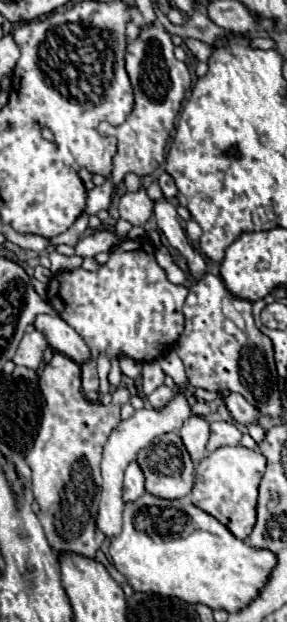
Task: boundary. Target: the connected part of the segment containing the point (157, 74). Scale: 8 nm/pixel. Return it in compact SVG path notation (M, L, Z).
M158 22L140 28L138 38L126 46L124 64L134 88L134 110L130 112L126 122L116 128L118 154L114 158L114 170L102 186L88 190L86 214L98 214L100 210L106 210L112 202L114 184L120 184L126 174L134 172L136 176L144 178L152 174L160 164L164 164L166 140L170 136L170 130L174 128L174 118L180 112L182 100L190 90L188 66L184 62L176 62L170 34Z

